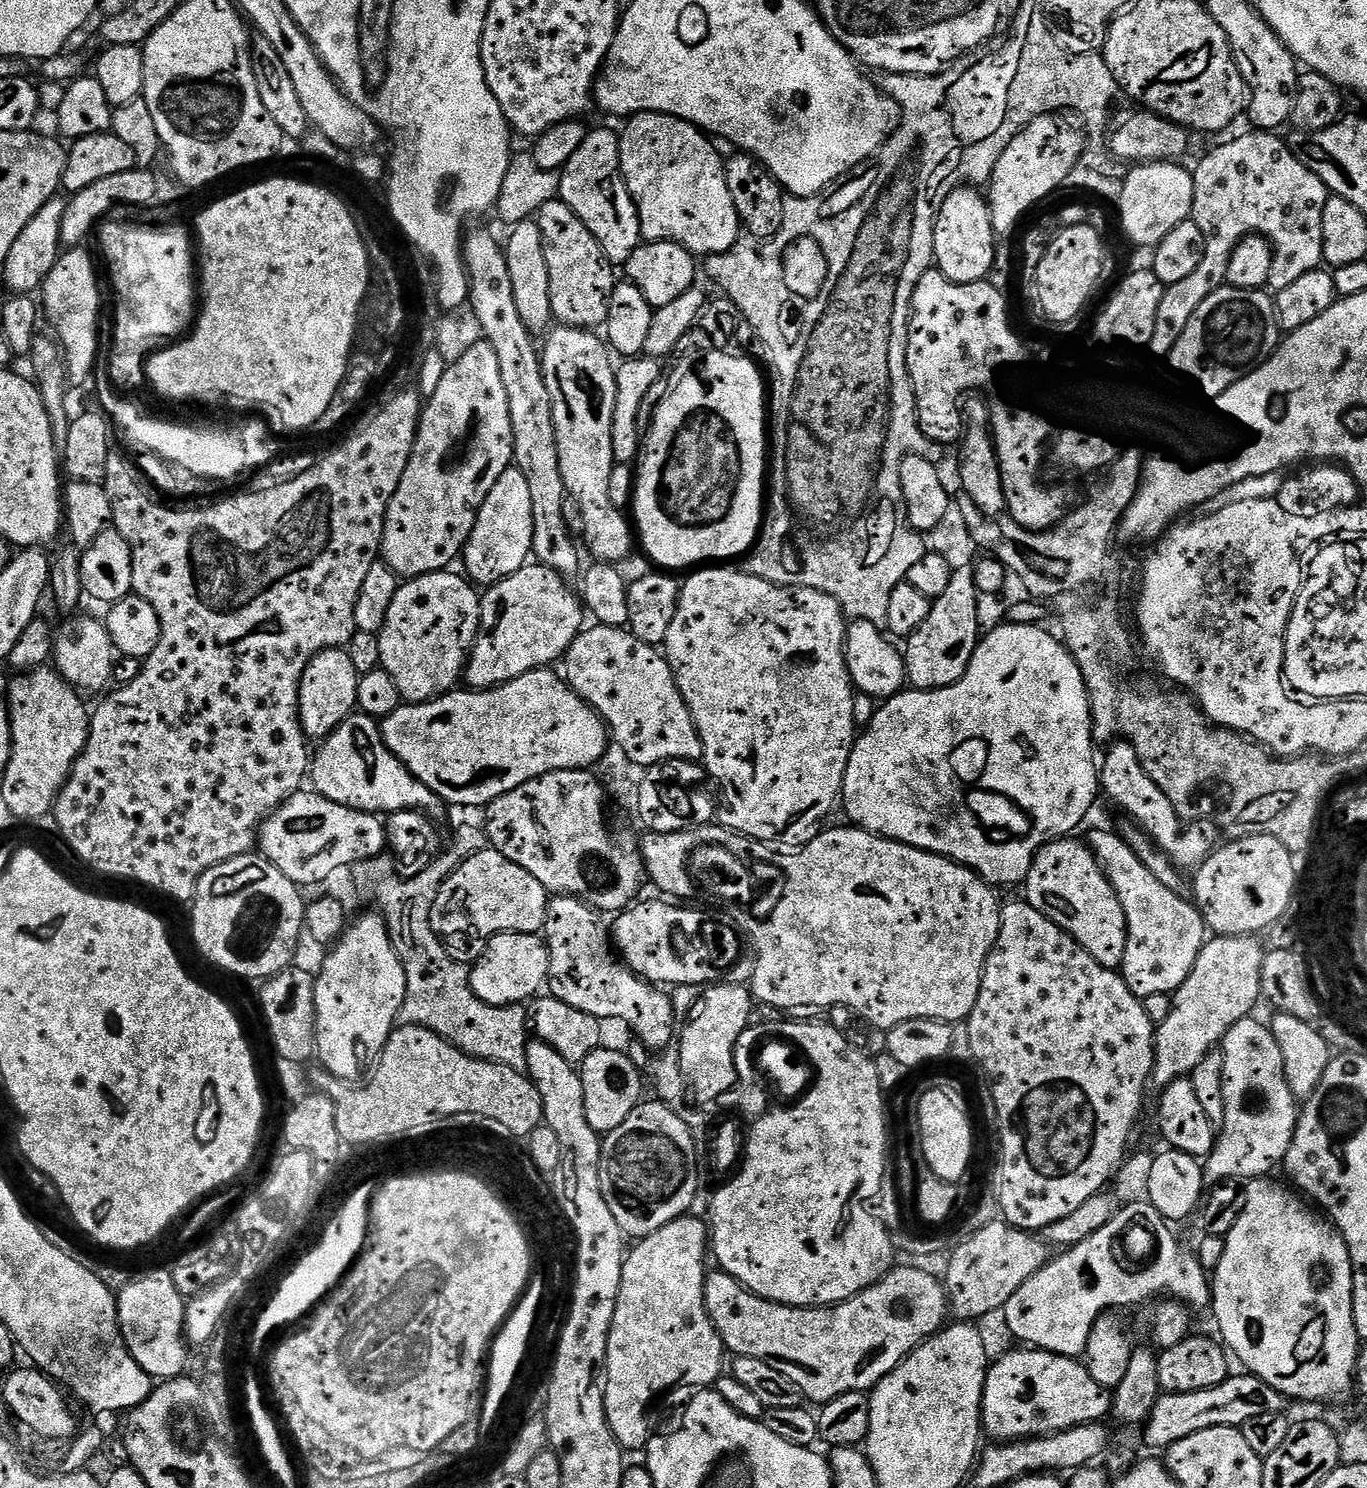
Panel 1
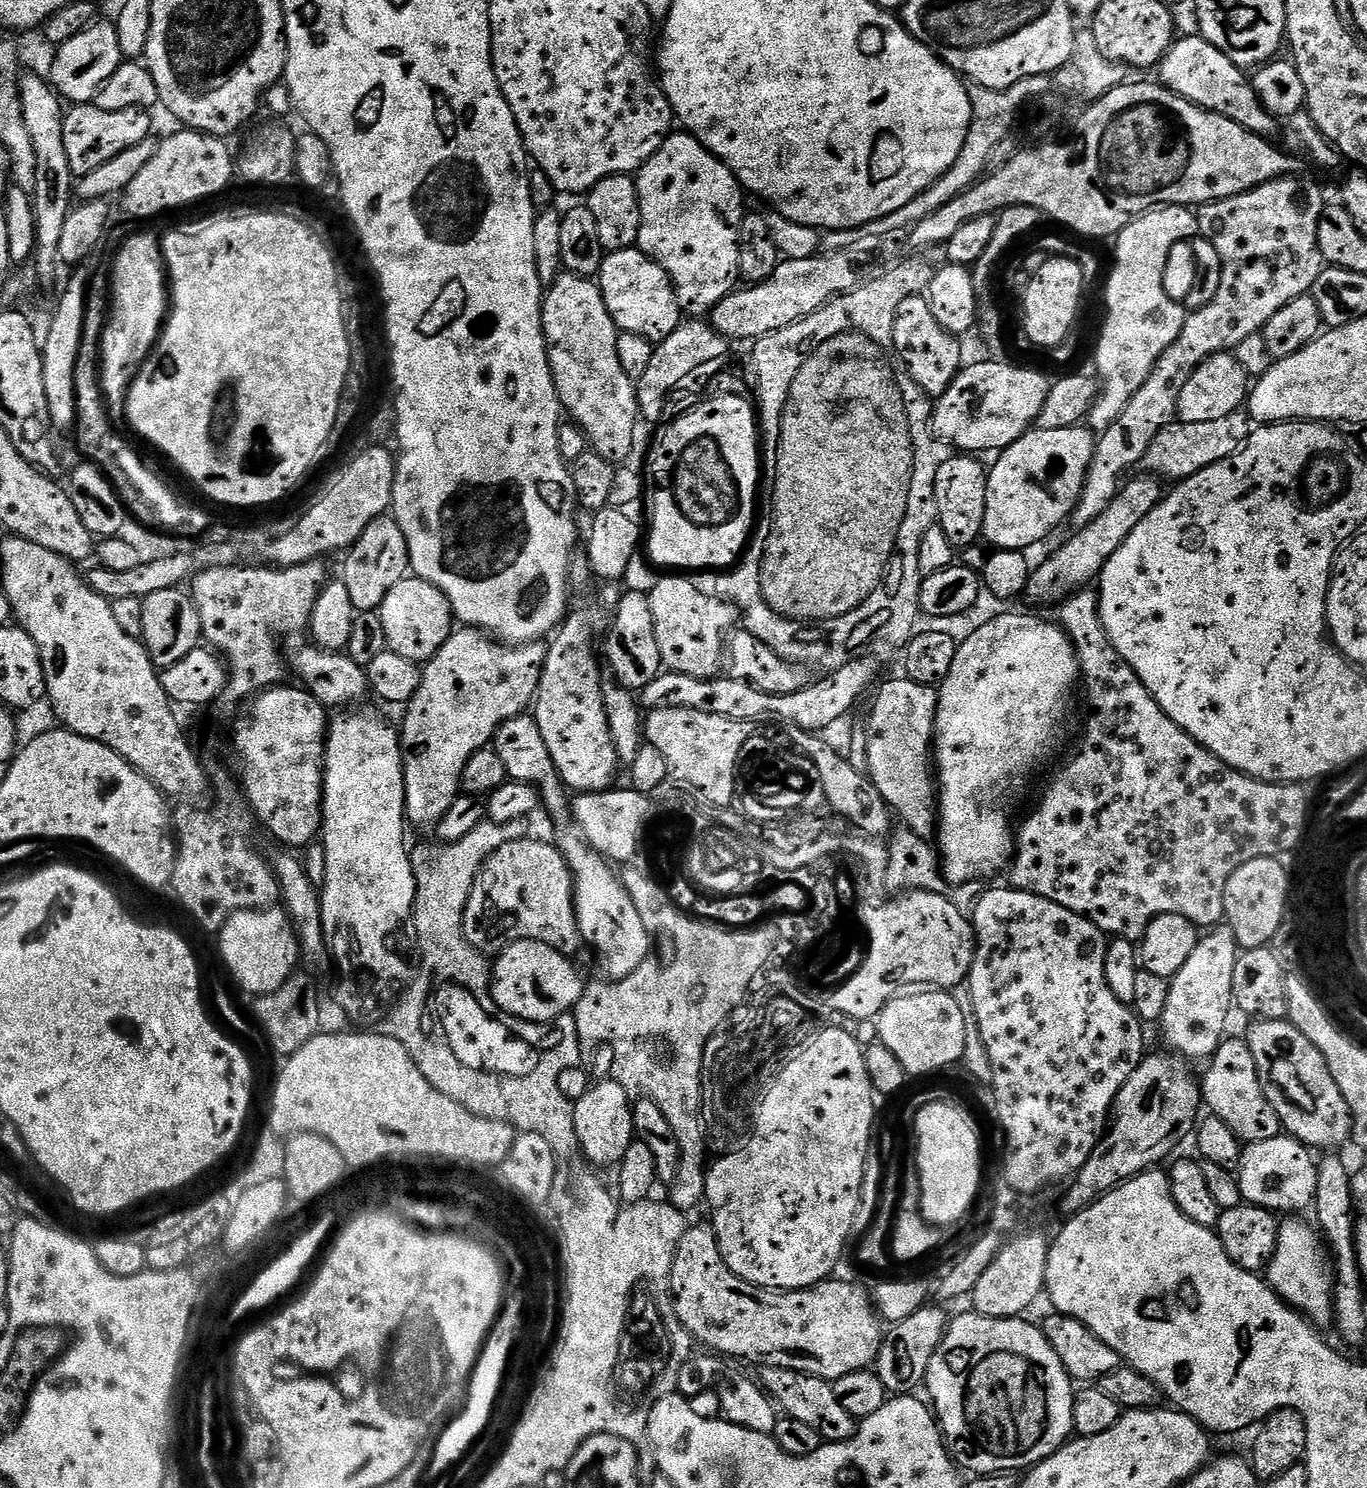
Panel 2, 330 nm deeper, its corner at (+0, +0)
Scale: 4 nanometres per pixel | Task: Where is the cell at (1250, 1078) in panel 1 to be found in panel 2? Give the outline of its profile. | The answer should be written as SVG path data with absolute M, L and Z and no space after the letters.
M1244 1038L1221 1040L1218 1050L1207 1061L1206 1067L1208 1069L1204 1072L1204 1080L1202 1076L1202 1100L1211 1115L1226 1122L1226 1126L1230 1126L1230 1130L1234 1130L1236 1137L1245 1145L1266 1142L1281 1135L1278 1114L1263 1093L1258 1066L1255 1065L1254 1055Z

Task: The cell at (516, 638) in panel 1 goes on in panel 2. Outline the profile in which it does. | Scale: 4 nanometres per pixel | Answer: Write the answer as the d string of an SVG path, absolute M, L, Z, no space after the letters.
M461 627L422 668L418 694L406 705L404 725L399 725L400 749L404 755L404 811L409 825L436 825L452 808L462 792L464 771L475 752L489 747L496 732L515 716L523 716L533 707L540 675L546 662L548 644L505 644L497 642L481 629Z

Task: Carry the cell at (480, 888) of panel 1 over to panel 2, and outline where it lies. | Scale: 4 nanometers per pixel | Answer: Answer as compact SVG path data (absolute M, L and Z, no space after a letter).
M527 838L506 842L484 861L476 881L469 887L468 900L464 903L464 939L485 954L495 953L514 940L537 940L558 950L558 954L575 957L575 952L582 948L582 941L576 908L572 905L573 887L572 871L555 843L543 844Z

